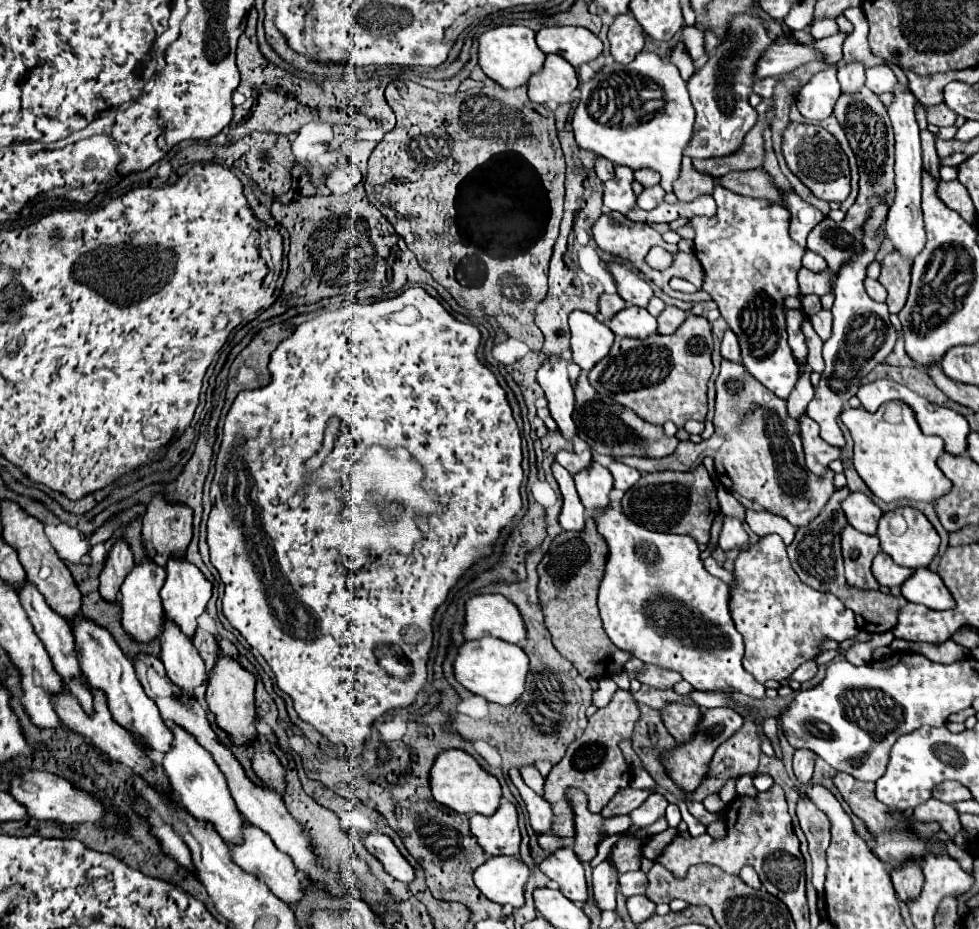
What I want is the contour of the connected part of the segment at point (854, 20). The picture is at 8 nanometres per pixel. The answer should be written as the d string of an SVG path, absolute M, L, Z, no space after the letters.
M860 7L856 9L846 9L844 11L846 19L854 25L854 31L846 37L844 41L844 61L858 61L864 67L872 67L872 65L884 64L884 60L874 57L870 53L866 35L868 35L868 21L862 13Z

